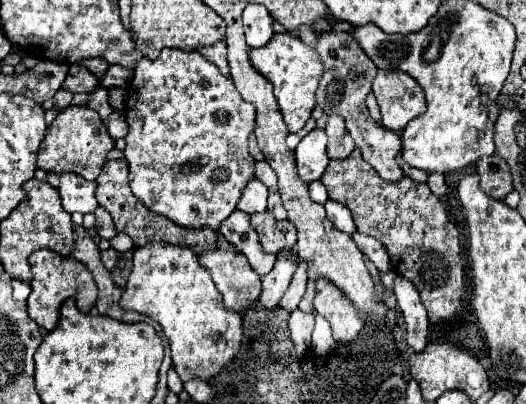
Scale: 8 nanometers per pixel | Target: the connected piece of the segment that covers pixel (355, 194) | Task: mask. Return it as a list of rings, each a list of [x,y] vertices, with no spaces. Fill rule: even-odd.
[[[359,149],[347,159],[331,159],[321,181],[329,191],[329,199],[351,209],[357,231],[379,239],[387,247],[393,269],[417,287],[431,323],[449,319],[461,311],[465,285],[459,231],[427,183],[417,183],[409,177],[385,181],[361,157]]]

